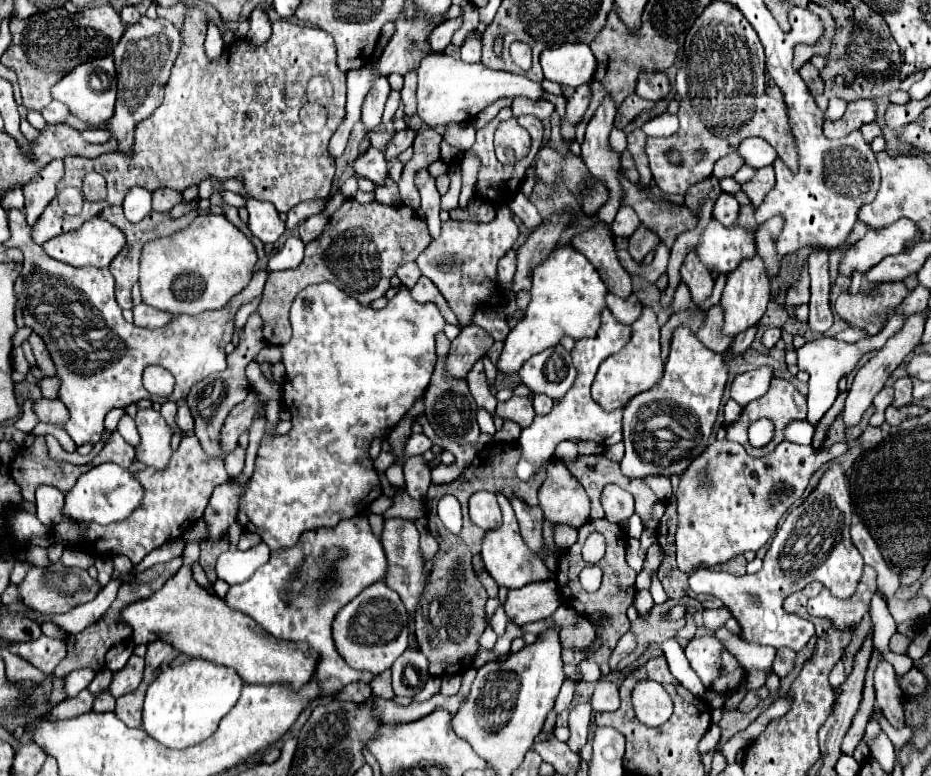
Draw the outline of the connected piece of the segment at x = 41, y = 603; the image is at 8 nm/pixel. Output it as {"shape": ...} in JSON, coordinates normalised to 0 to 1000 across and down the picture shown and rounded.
{"shape":[[[55,726],[50,733],[44,731],[35,731],[29,744],[25,746],[25,751],[20,754],[20,764],[27,780],[31,780],[33,785],[40,785],[46,793],[57,793],[57,790],[72,790],[83,780],[96,777],[98,772],[104,769],[104,764],[108,762],[108,754],[104,746],[98,746],[93,741],[91,733],[83,733],[83,731],[70,731],[66,726]]]}

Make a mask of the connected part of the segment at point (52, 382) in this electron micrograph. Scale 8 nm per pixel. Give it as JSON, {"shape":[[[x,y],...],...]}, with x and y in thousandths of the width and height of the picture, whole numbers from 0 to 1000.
{"shape":[[[48,486],[48,488],[42,488],[42,499],[44,499],[44,506],[53,514],[61,512],[61,496],[63,491],[59,486]]]}

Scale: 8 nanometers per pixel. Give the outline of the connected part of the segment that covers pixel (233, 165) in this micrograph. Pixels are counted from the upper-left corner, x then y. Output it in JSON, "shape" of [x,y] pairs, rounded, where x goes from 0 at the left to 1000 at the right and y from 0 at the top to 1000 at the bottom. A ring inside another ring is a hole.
{"shape":[[[203,14],[201,17],[201,24],[199,24],[199,35],[194,37],[194,45],[197,45],[197,63],[194,63],[194,71],[188,76],[188,84],[184,89],[184,97],[182,97],[182,104],[177,110],[177,128],[175,133],[166,140],[166,146],[158,153],[154,153],[147,164],[145,164],[145,182],[141,187],[139,195],[121,195],[121,197],[113,197],[104,205],[93,205],[93,202],[70,202],[70,238],[68,233],[63,236],[63,246],[72,238],[78,238],[78,241],[87,241],[87,233],[91,228],[93,220],[104,220],[113,228],[115,233],[115,259],[113,264],[130,264],[132,262],[132,254],[136,249],[139,241],[156,241],[160,246],[166,246],[171,241],[182,241],[182,244],[190,244],[190,246],[199,246],[203,238],[212,238],[216,236],[222,226],[229,226],[229,228],[235,228],[235,231],[244,231],[244,228],[252,228],[252,226],[261,226],[261,233],[263,233],[263,241],[265,241],[265,249],[278,259],[291,259],[295,264],[298,272],[310,272],[315,269],[317,264],[325,262],[325,259],[336,259],[336,256],[349,256],[353,249],[356,249],[356,238],[358,238],[358,226],[360,226],[360,205],[356,202],[353,197],[353,179],[356,174],[360,171],[360,166],[364,164],[364,159],[368,156],[371,151],[371,94],[362,86],[360,81],[360,58],[358,58],[358,48],[353,43],[349,43],[347,37],[340,37],[340,35],[330,35],[330,32],[317,32],[317,30],[310,30],[310,27],[295,27],[293,30],[293,45],[291,50],[280,58],[280,61],[272,61],[270,55],[265,53],[259,53],[259,55],[252,55],[246,61],[246,73],[244,73],[244,84],[240,86],[240,71],[237,76],[233,79],[224,79],[220,73],[220,66],[218,66],[218,53],[220,53],[220,19],[218,14]],[[338,99],[347,99],[351,107],[356,107],[356,122],[349,133],[345,133],[345,143],[349,143],[349,156],[347,159],[340,159],[340,153],[334,151],[336,140],[334,140],[334,130],[330,125],[330,110],[334,102]]]}

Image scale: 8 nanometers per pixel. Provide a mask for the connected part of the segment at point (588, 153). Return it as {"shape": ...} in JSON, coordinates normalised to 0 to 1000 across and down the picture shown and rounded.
{"shape":[[[650,125],[643,135],[643,140],[639,143],[639,148],[635,151],[635,156],[631,159],[631,169],[628,169],[628,182],[624,187],[624,200],[628,205],[628,211],[634,223],[642,229],[643,233],[650,236],[652,244],[654,244],[654,259],[641,272],[641,280],[648,282],[650,287],[658,287],[658,280],[663,274],[663,269],[667,267],[665,262],[665,251],[667,251],[667,238],[665,238],[664,223],[665,218],[665,197],[656,195],[654,192],[654,171],[658,166],[658,153],[661,153],[661,146],[663,146],[663,138],[661,138],[661,130],[656,130],[656,125]]]}

